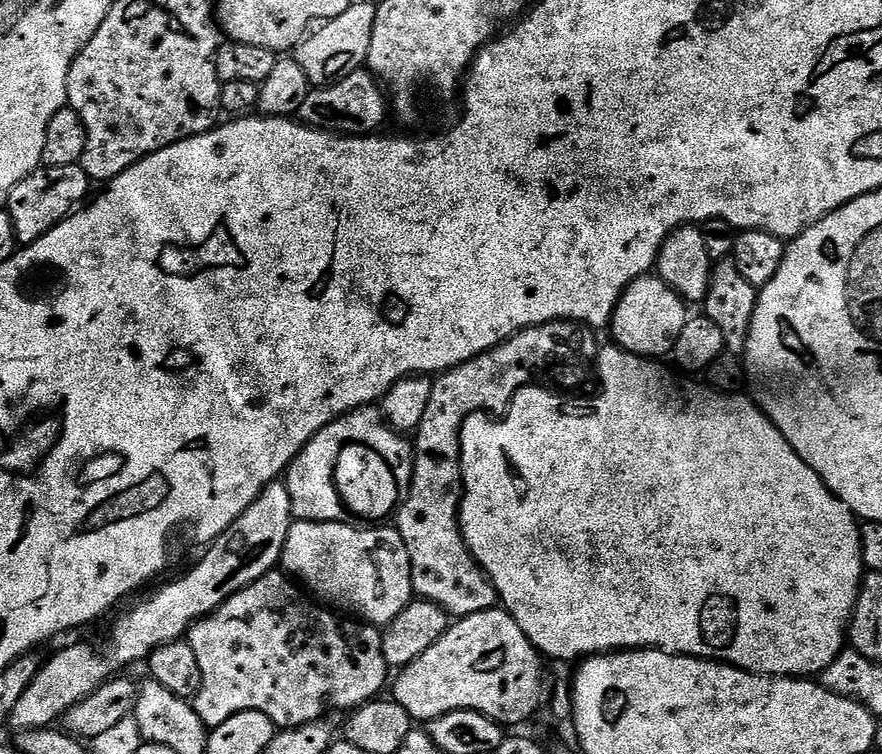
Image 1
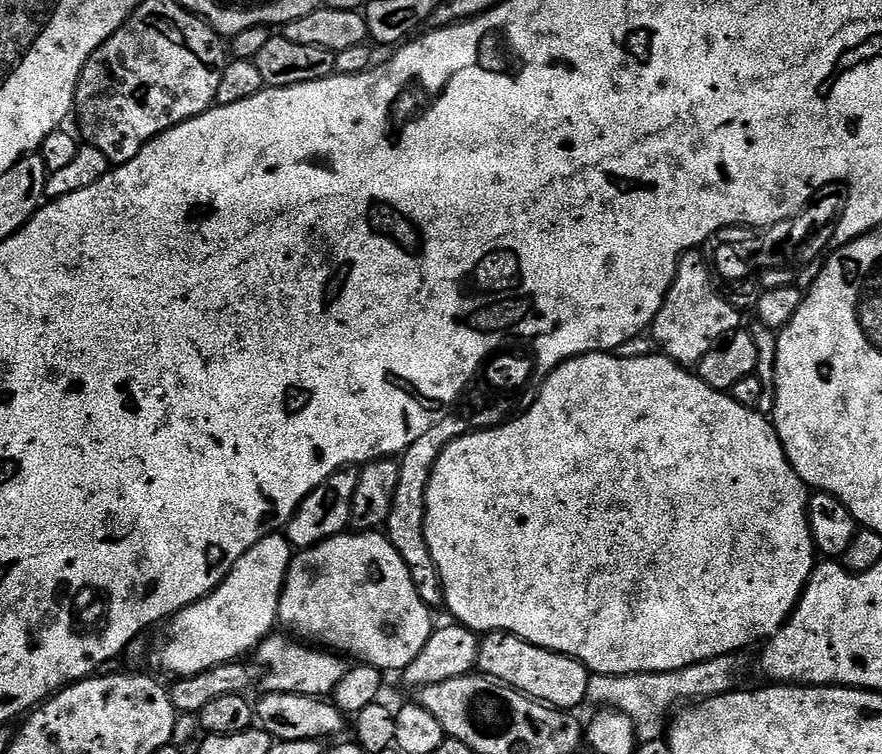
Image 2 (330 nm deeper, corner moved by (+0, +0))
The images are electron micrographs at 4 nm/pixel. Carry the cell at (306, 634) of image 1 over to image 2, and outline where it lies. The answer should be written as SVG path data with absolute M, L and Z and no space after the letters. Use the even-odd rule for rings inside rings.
M273 634L267 636L256 647L254 659L264 667L264 692L293 692L303 696L331 697L332 691L342 682L346 671L339 655L328 650L317 650L291 635Z

